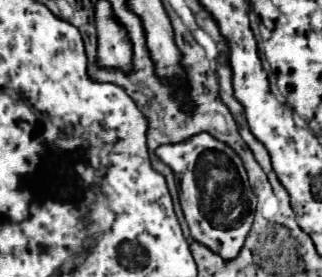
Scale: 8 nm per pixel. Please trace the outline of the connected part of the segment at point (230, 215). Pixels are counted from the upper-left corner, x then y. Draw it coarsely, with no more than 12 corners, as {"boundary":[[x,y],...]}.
{"boundary":[[201,133],[157,147],[191,237],[235,259],[257,199],[235,151]]}

